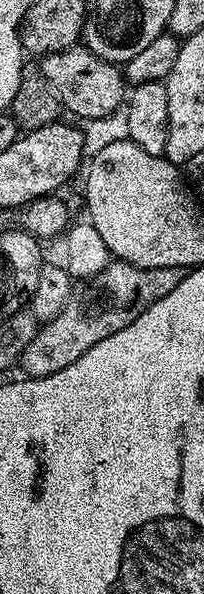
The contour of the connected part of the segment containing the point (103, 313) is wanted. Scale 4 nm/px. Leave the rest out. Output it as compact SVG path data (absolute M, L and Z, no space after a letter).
M113 260L94 278L74 285L69 293L67 304L55 316L55 320L44 323L38 329L35 340L27 344L19 366L31 378L46 378L55 372L63 372L67 364L75 364L83 352L95 348L99 340L107 340L115 332L127 328L155 300L163 300L181 283L183 274L180 269L141 268L131 263Z

